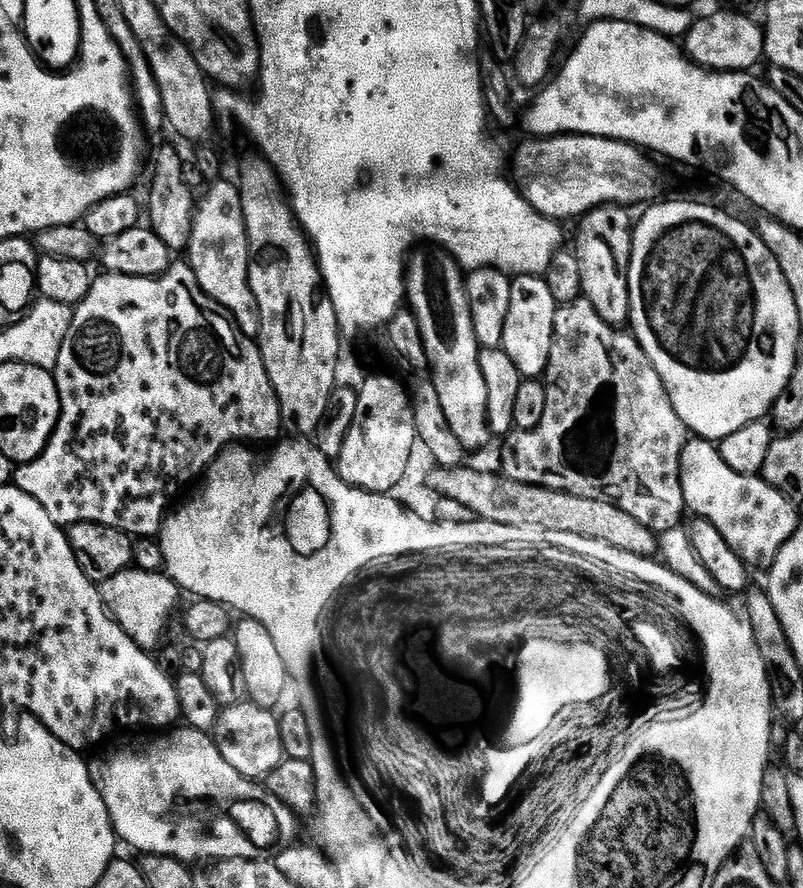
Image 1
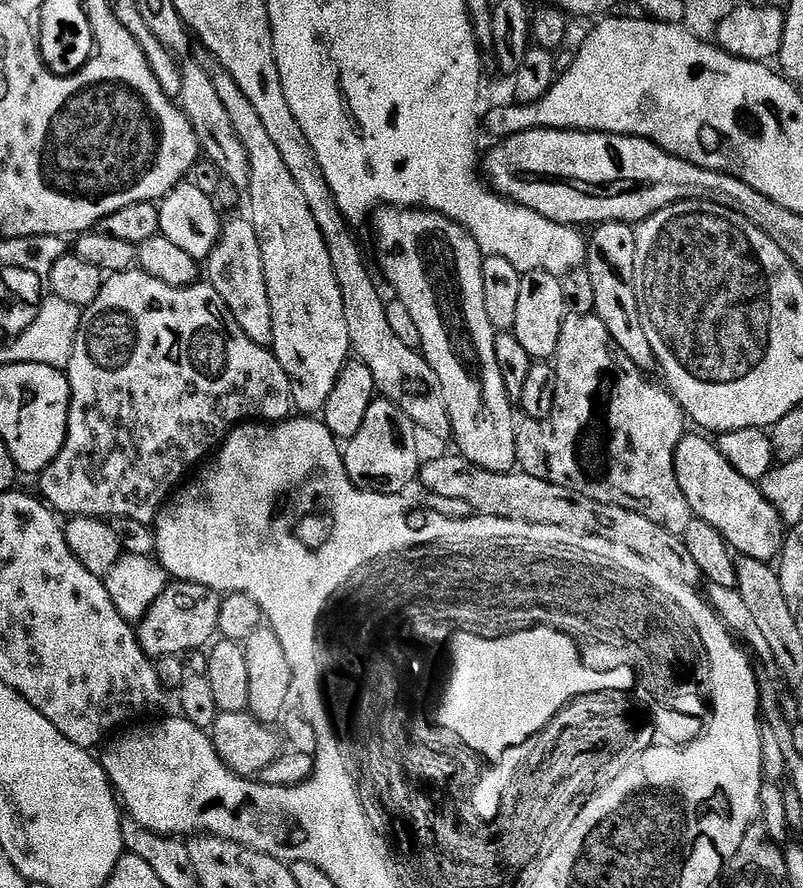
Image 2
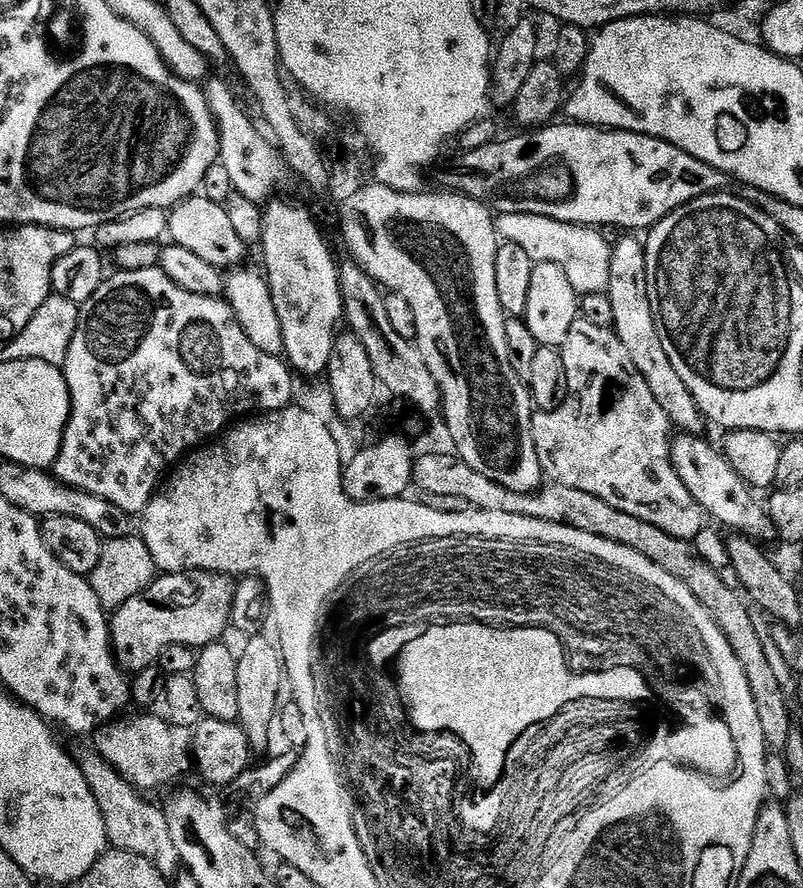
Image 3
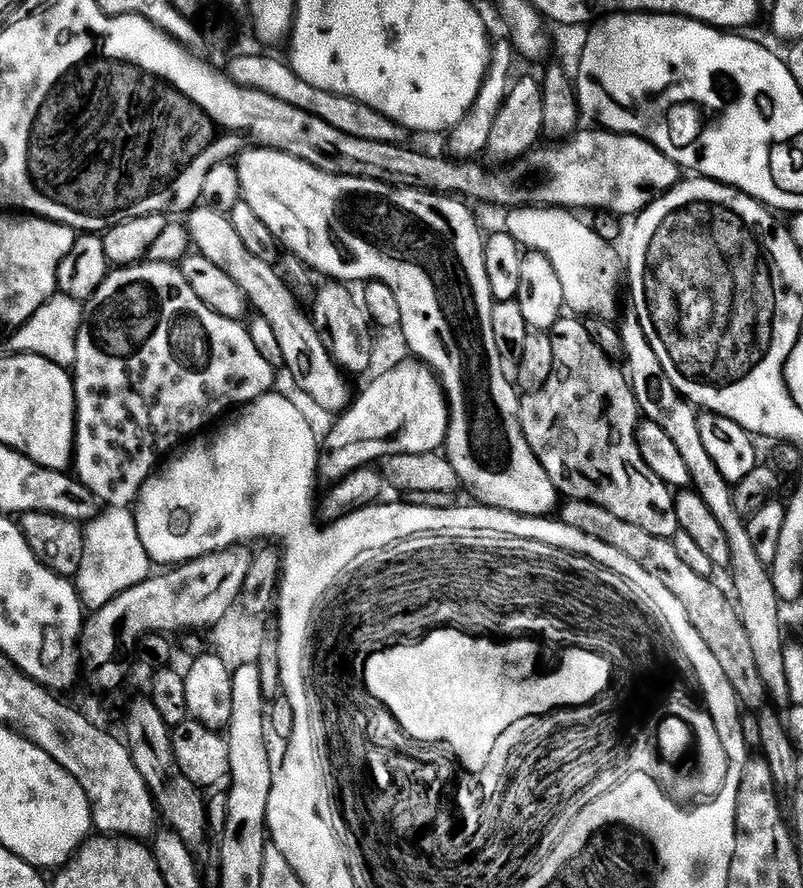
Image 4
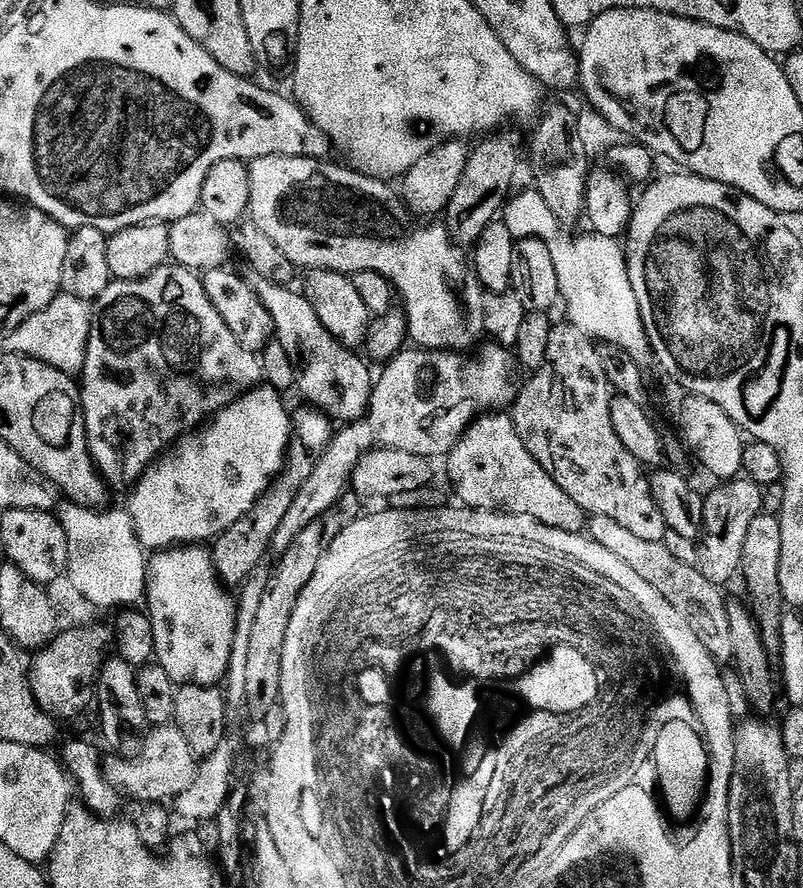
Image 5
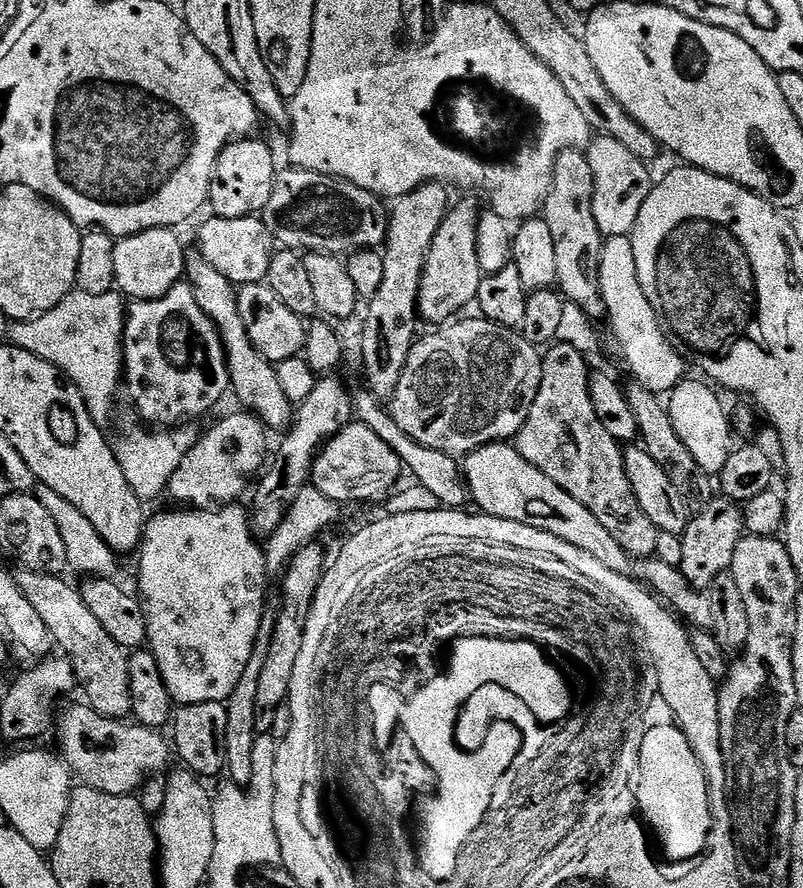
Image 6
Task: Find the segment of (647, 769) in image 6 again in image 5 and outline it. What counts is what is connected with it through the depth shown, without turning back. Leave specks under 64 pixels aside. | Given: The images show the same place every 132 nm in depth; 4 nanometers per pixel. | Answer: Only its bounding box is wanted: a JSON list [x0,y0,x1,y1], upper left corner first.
[654,718,708,820]

